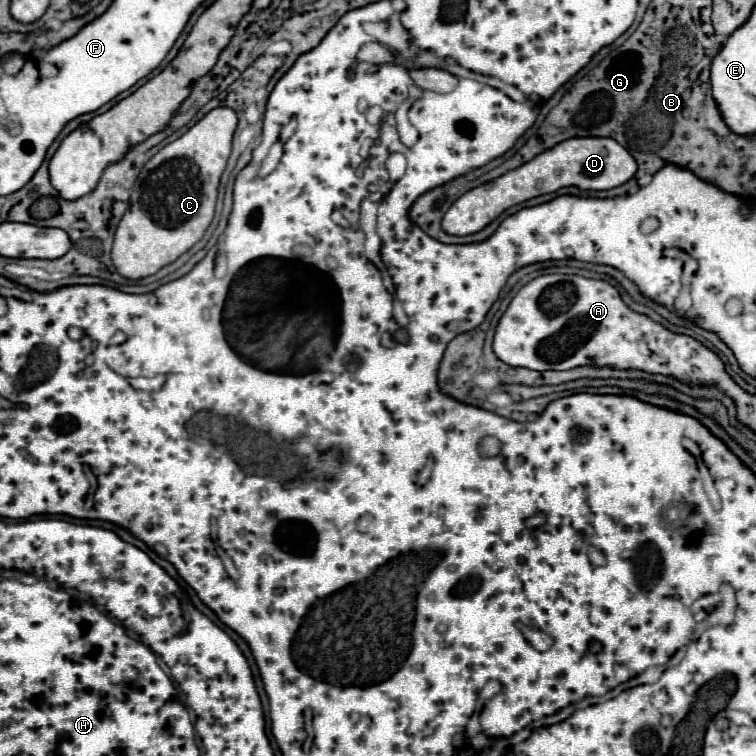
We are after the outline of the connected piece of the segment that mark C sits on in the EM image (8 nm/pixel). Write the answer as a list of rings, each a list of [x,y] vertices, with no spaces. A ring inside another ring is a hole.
[[[211,109],[211,113],[207,113],[201,121],[197,121],[185,135],[159,149],[149,159],[149,163],[145,163],[131,191],[131,205],[123,215],[123,221],[119,223],[119,229],[115,231],[115,239],[113,239],[111,259],[119,275],[127,279],[141,279],[153,275],[161,267],[181,257],[203,237],[205,229],[213,221],[217,187],[231,153],[231,139],[235,127],[237,127],[237,113],[233,109]]]

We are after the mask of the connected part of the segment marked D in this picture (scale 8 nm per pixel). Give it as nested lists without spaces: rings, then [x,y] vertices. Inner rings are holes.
[[[573,137],[561,141],[559,145],[539,153],[539,157],[531,159],[527,165],[513,169],[491,183],[479,185],[465,195],[461,195],[445,213],[443,229],[451,235],[471,235],[487,227],[493,219],[497,219],[505,209],[519,205],[537,195],[553,193],[561,187],[575,185],[585,191],[605,191],[629,181],[637,171],[635,159],[629,155],[625,147],[621,147],[611,137]]]

